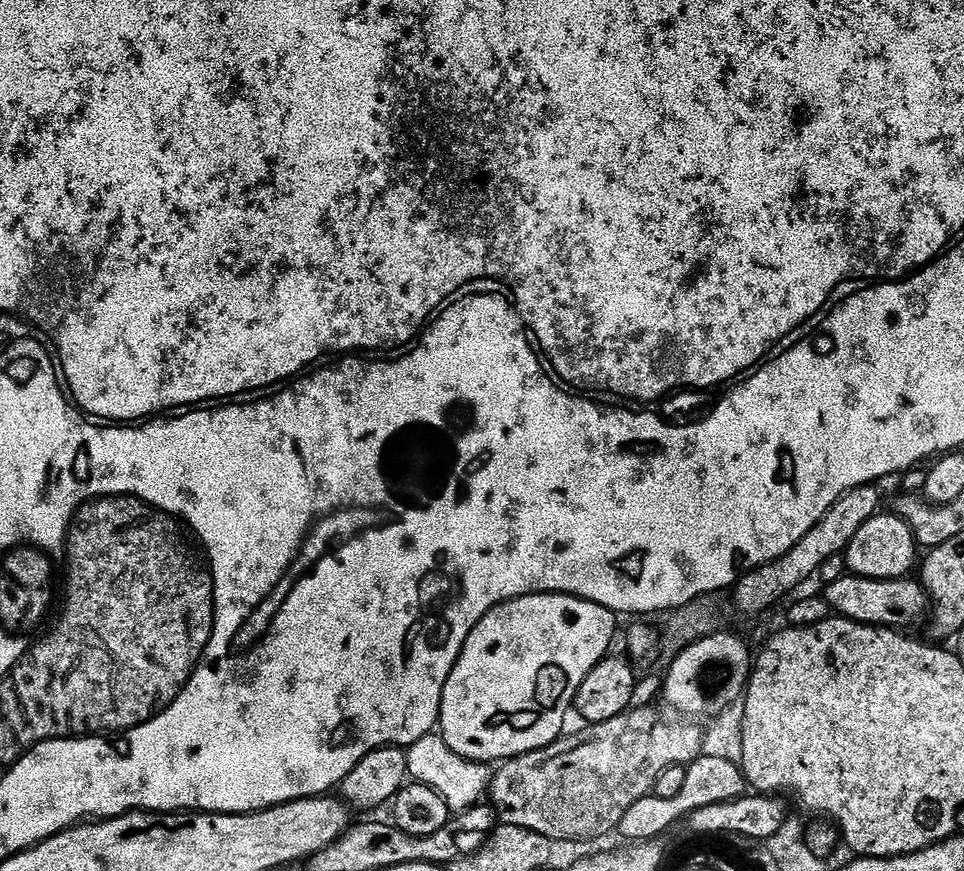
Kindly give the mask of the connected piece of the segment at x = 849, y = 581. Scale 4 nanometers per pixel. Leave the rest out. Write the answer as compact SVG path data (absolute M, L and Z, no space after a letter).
M853 574L845 575L830 581L828 589L823 589L822 592L829 609L835 615L843 616L845 620L904 630L907 629L907 624L912 624L915 620L922 618L924 620L929 611L930 601L919 579L879 580Z

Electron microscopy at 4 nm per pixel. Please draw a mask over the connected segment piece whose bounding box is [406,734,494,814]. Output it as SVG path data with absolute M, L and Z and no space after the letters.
M429 734L418 738L418 742L409 744L406 751L409 777L415 783L435 788L441 798L445 800L445 804L452 814L465 812L468 808L473 807L474 802L483 797L480 796L483 792L485 795L486 789L492 783L494 772L487 763L467 760L454 754L454 750L450 750L450 746L446 746L443 736L439 734Z

